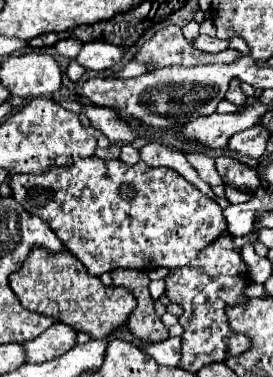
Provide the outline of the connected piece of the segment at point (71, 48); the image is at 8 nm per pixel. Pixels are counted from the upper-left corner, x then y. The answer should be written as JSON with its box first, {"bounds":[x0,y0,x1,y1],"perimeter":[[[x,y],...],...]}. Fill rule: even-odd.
{"bounds":[54,38,82,58],"perimeter":[[[66,38],[66,40],[60,40],[60,42],[56,42],[54,44],[54,50],[60,54],[60,56],[64,56],[64,58],[76,58],[76,54],[80,52],[80,46],[82,46],[82,42],[80,40],[74,40],[74,38]]]}

